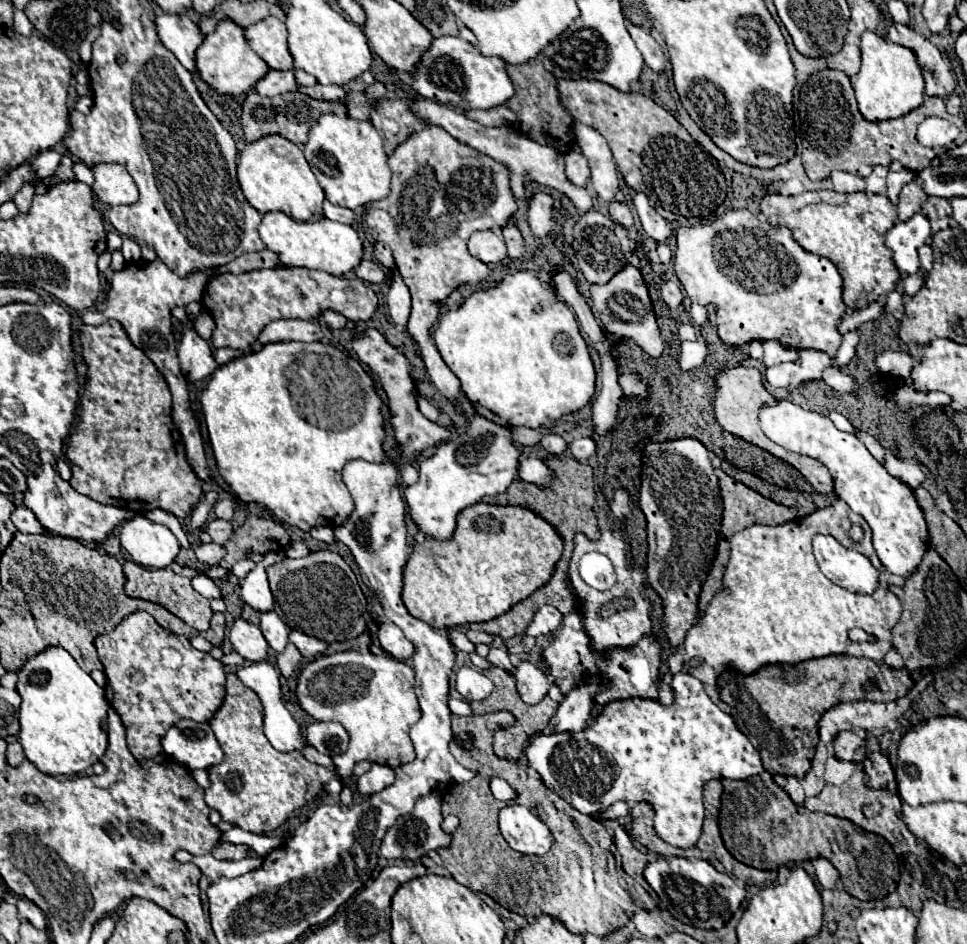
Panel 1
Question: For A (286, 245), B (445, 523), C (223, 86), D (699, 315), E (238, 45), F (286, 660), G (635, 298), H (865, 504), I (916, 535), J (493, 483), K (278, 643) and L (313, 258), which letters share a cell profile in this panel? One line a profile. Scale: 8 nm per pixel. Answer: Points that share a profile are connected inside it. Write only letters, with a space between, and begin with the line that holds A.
A L
B J
C E
D
F
G
H I
K

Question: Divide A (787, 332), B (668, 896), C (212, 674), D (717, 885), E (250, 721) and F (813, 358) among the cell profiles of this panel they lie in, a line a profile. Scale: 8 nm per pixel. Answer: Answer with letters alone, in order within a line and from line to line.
A
B D
C
E
F

